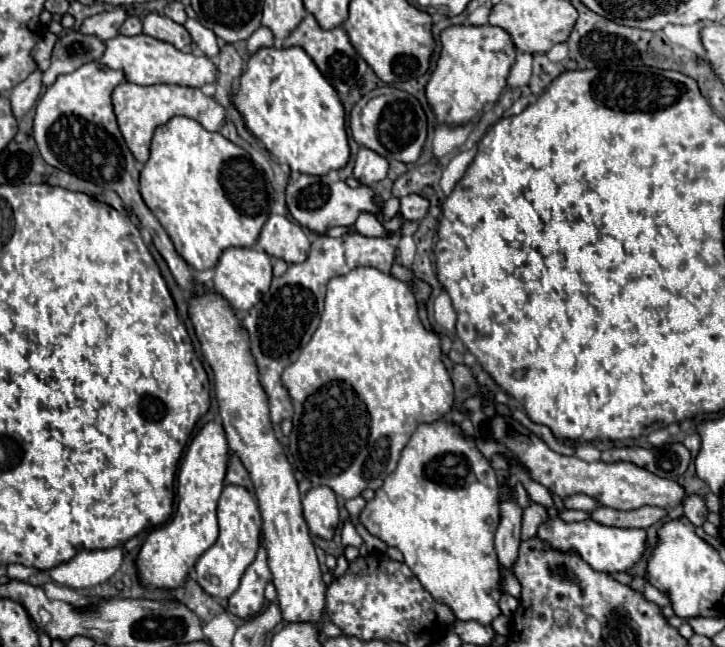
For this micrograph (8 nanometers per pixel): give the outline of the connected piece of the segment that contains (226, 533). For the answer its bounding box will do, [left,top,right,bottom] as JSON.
[195,486,261,598]

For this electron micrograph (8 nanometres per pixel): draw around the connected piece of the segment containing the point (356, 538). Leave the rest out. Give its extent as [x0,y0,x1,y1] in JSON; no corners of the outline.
[341,520,361,546]

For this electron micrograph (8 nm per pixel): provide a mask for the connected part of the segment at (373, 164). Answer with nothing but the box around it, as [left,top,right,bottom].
[353,148,387,186]

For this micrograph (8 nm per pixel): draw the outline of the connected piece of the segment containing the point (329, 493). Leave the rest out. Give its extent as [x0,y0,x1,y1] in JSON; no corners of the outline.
[303,486,339,540]

